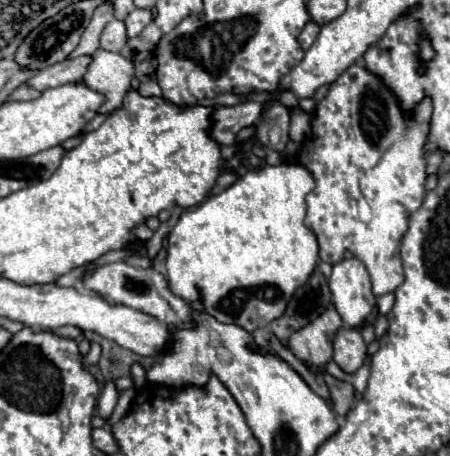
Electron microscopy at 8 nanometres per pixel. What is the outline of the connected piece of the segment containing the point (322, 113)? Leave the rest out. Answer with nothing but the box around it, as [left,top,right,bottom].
[298,65,432,297]

